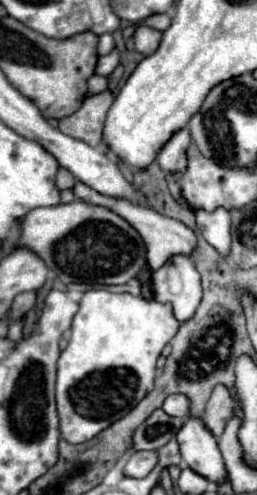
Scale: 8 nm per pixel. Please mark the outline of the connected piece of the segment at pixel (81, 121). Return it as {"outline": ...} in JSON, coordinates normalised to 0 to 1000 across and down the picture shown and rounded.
{"outline":[[[405,182],[389,190],[342,194],[304,226],[233,242],[233,263],[280,279],[304,279],[350,295],[397,291],[397,259],[412,246],[412,226],[444,206],[444,190]]]}

